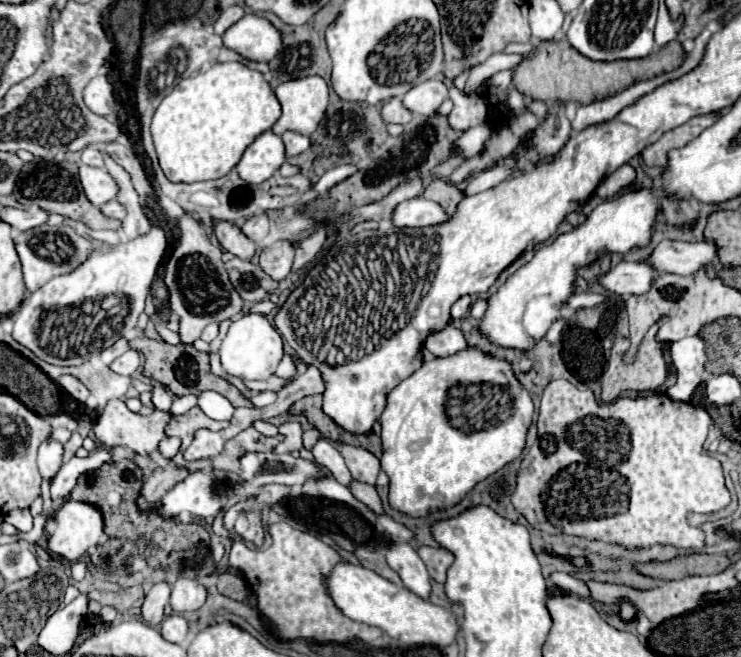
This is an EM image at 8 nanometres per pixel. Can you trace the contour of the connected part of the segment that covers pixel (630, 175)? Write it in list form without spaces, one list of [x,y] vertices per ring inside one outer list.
[[[624,164],[622,168],[618,168],[614,174],[606,176],[600,186],[596,188],[596,194],[602,198],[602,200],[608,200],[608,198],[614,198],[616,194],[624,192],[628,186],[632,186],[636,182],[636,170],[634,166],[630,164]]]

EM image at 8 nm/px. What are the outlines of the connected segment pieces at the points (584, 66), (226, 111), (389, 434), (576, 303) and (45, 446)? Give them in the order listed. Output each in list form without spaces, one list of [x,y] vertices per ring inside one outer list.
[[[542,40],[534,50],[532,56],[522,60],[512,70],[512,84],[524,98],[538,98],[544,102],[582,102],[588,104],[596,98],[606,94],[618,92],[632,84],[638,78],[652,78],[660,72],[674,70],[682,62],[682,48],[678,40],[668,42],[658,52],[648,54],[646,58],[636,60],[612,60],[612,62],[598,62],[582,56],[576,48],[570,46],[568,40]]]
[[[222,62],[214,64],[206,72],[184,78],[178,82],[178,86],[174,86],[174,90],[160,102],[160,106],[154,112],[152,138],[160,166],[168,180],[172,182],[214,180],[228,174],[242,158],[246,146],[252,144],[256,136],[270,130],[278,118],[280,104],[274,96],[272,86],[264,80],[262,72],[250,70],[242,62]]]
[[[468,346],[452,356],[424,362],[388,394],[386,410],[380,416],[384,450],[380,462],[382,470],[390,476],[390,504],[408,516],[424,516],[432,510],[452,506],[468,494],[476,482],[522,454],[532,416],[534,402],[514,376],[508,360],[496,358],[478,346]]]
[[[577,275],[575,288],[570,298],[562,307],[564,318],[569,319],[569,315],[577,310],[585,307],[594,307],[607,300],[607,297],[603,293],[586,294],[583,292],[583,289],[587,289],[587,282],[580,275]]]
[[[46,440],[38,448],[38,468],[42,478],[50,480],[56,476],[62,464],[62,444],[56,440]]]

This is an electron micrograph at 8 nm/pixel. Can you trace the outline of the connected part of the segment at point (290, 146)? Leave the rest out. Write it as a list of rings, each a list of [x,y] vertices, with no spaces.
[[[284,132],[284,134],[282,134],[282,142],[284,142],[284,146],[286,146],[286,158],[298,156],[298,154],[302,154],[304,150],[310,148],[308,136],[300,136],[300,134],[296,134],[296,132]]]

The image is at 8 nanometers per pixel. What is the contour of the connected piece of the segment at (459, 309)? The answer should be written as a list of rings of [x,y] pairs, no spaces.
[[[462,296],[462,298],[458,298],[458,300],[454,302],[454,306],[452,306],[452,318],[454,318],[454,320],[464,318],[464,316],[468,314],[468,310],[470,310],[470,304],[472,304],[470,296]]]

